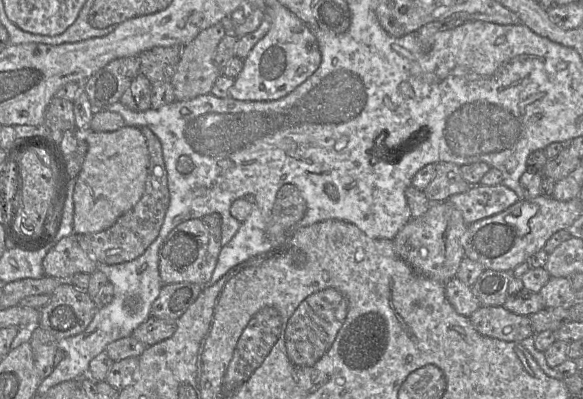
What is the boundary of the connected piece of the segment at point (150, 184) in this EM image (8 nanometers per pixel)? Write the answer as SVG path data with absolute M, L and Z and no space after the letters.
M147 127L139 129L146 138L149 153L148 171L142 197L133 208L120 216L108 229L97 233L77 235L79 245L98 264L121 264L141 256L159 236L170 203L167 170L161 142Z

